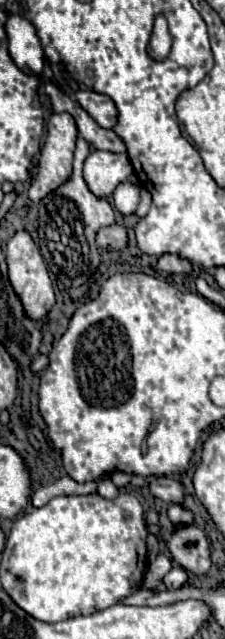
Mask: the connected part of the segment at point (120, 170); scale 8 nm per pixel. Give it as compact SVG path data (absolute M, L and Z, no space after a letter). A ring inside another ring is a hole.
M92 151L84 161L84 181L96 197L108 197L116 185L132 173L128 155L116 155L112 151Z

